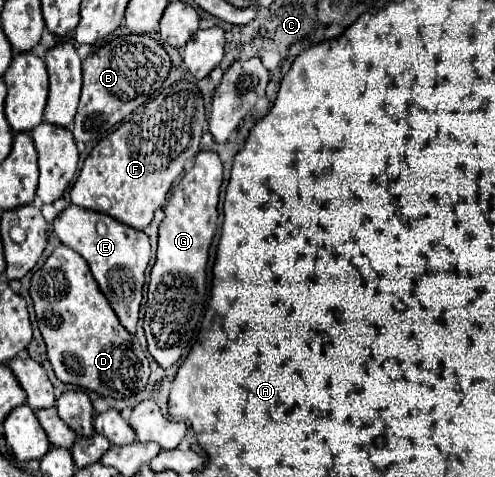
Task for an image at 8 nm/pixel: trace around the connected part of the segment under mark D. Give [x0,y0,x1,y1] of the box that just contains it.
[30,244,150,398]

